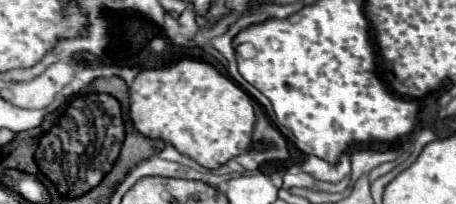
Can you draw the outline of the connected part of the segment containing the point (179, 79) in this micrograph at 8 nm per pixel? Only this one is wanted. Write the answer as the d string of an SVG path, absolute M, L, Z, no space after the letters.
M184 58L172 66L142 70L130 84L130 118L138 132L162 138L204 168L218 168L244 152L262 152L270 144L254 140L252 98L212 64Z

